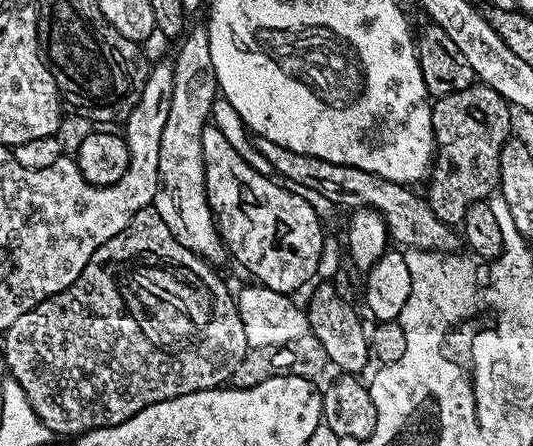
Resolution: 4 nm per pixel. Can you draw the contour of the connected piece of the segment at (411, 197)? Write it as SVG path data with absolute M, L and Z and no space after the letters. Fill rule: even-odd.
M256 138L254 142L260 157L272 167L270 170L280 180L286 181L304 192L312 191L312 193L307 192L312 196L320 195L321 198L328 199L331 203L340 203L341 206L347 207L346 209L376 211L385 221L390 238L394 242L396 239L401 245L400 248L448 253L460 250L461 239L456 228L450 223L441 221L433 213L426 198L420 192L418 195L410 186L394 183L385 177L377 177L373 173L369 173L365 169L357 169L353 165L337 165L333 161L321 161L321 157L293 153L293 149L285 149L268 139Z

